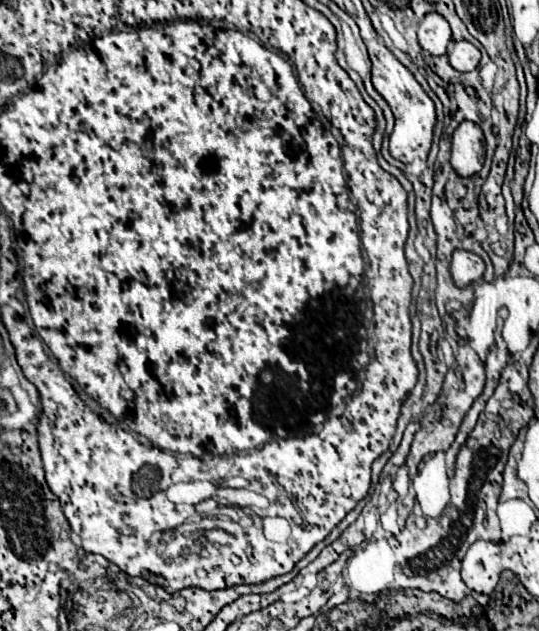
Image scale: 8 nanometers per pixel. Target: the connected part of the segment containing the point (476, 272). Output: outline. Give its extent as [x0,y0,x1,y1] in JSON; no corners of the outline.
[449,250,485,288]

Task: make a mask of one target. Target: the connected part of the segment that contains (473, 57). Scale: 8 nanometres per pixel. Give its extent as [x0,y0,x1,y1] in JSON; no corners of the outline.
[447,40,481,72]

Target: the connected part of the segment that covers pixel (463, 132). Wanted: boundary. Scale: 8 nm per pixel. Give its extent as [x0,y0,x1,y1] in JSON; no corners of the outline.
[451,122,485,178]

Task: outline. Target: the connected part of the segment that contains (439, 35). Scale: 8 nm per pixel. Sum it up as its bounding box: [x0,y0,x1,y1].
[417,12,451,56]

